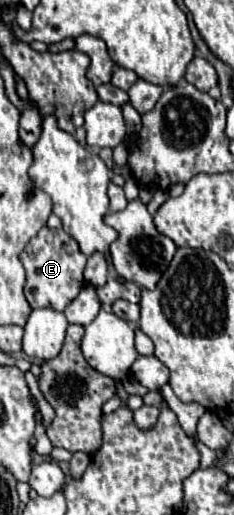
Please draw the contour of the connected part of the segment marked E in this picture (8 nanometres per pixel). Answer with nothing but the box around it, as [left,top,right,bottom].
[21,228,85,312]

